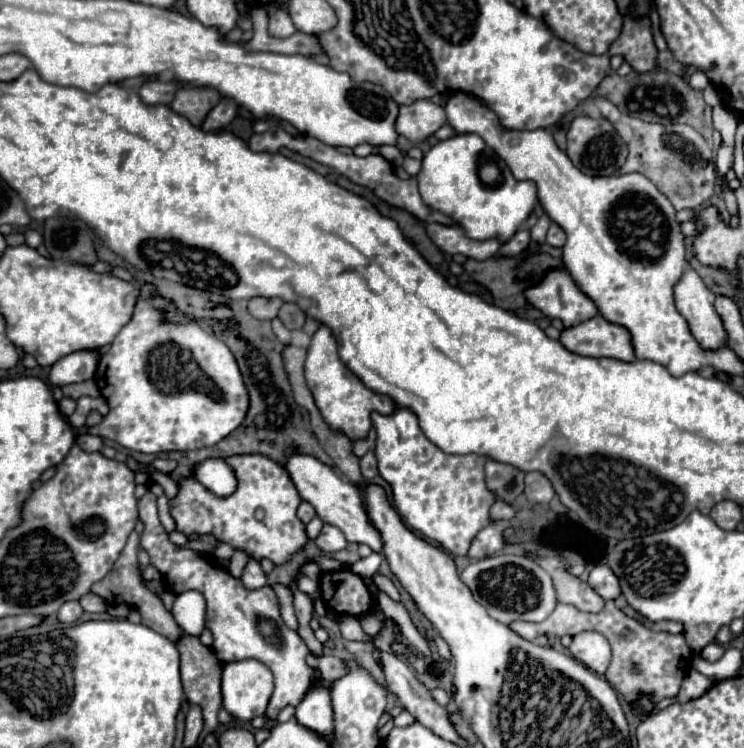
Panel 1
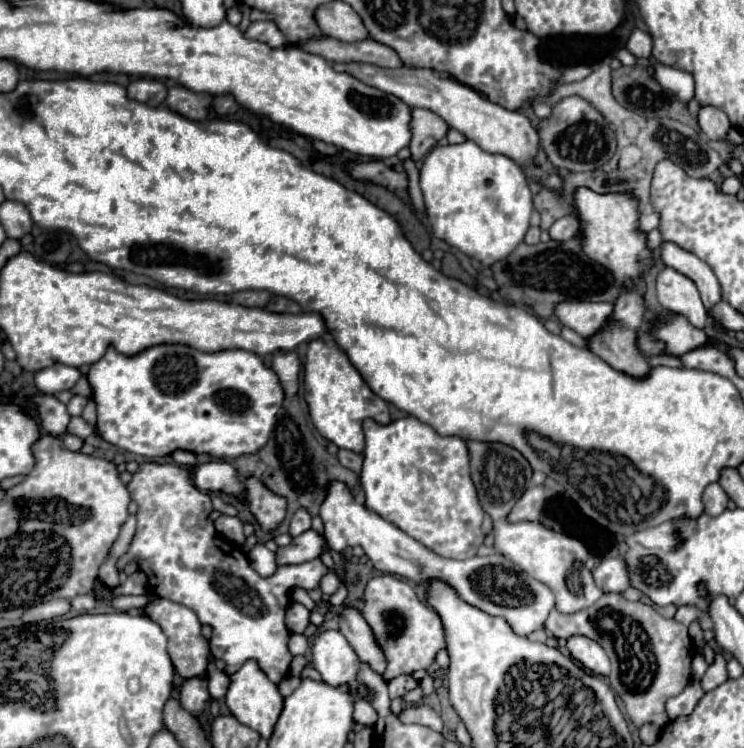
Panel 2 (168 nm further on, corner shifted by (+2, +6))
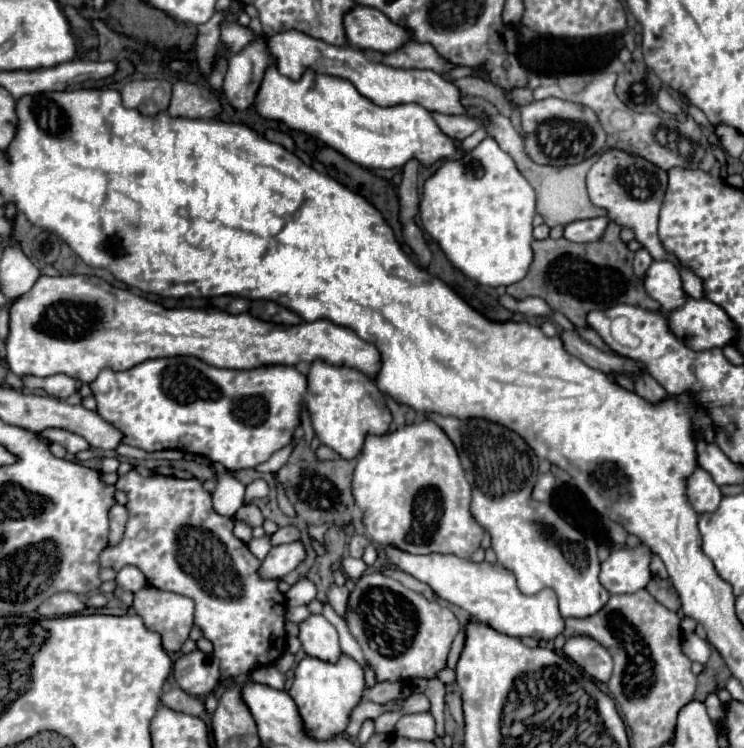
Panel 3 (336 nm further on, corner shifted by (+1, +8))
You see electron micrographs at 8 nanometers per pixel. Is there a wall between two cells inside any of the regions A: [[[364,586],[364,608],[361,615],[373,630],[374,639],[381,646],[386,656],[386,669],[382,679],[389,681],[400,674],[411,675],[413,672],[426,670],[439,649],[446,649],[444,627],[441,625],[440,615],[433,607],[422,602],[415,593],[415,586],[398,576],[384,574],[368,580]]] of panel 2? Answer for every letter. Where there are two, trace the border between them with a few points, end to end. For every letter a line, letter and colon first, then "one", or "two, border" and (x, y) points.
A: one

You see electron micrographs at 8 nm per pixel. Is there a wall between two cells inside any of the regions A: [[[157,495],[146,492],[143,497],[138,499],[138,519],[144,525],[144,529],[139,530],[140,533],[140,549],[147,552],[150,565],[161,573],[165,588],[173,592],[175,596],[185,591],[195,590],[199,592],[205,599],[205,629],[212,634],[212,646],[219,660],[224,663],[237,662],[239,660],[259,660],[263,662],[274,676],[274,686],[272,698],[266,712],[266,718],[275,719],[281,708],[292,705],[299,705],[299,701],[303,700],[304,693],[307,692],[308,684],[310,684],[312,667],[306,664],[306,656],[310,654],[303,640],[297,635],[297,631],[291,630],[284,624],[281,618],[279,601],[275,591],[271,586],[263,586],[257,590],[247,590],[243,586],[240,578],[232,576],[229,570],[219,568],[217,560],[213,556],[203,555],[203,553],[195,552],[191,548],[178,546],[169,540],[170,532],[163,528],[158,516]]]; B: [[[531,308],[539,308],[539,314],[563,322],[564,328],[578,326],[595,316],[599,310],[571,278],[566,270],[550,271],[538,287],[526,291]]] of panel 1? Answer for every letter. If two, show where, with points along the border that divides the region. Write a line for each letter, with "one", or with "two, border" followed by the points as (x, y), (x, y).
A: one
B: one

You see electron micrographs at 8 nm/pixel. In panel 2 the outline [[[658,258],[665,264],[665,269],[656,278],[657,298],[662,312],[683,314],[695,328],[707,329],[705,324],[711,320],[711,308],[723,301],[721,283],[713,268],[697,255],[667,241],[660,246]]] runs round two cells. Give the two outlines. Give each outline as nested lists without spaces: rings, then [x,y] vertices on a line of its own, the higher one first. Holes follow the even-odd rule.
[[[663,241],[658,258],[662,260],[665,266],[673,268],[673,270],[677,270],[677,272],[681,272],[693,280],[708,312],[718,302],[723,301],[721,283],[713,273],[713,268],[707,262],[701,261],[697,255],[682,250],[677,244]]]
[[[668,266],[656,278],[657,298],[662,312],[683,314],[698,329],[707,329],[711,317],[693,280]]]

